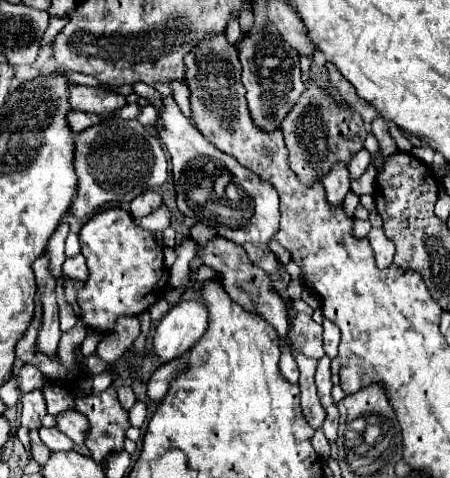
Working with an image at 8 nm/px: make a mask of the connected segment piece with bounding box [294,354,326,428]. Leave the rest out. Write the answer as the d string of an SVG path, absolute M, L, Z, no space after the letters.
M296 354L294 356L300 368L300 400L302 400L302 412L306 416L306 420L310 422L312 428L320 428L326 412L318 400L316 394L316 384L314 384L314 370L316 370L316 360L314 358L304 358L304 354Z

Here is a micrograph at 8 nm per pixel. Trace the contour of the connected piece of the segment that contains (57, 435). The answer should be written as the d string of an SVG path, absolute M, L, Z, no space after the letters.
M40 428L40 438L52 452L68 452L74 448L74 442L58 428Z

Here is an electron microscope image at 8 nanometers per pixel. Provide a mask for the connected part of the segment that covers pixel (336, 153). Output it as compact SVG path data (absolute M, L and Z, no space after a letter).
M306 82L304 94L288 112L282 124L282 132L290 152L290 166L306 186L322 180L336 162L350 164L352 156L364 148L364 140L368 136L368 128L360 114L354 114L348 110L348 106L338 104L332 100L332 96L326 96L320 88L312 86L312 82Z

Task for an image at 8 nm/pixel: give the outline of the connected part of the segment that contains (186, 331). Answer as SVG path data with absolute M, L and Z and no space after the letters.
M180 300L160 320L154 336L154 352L162 362L184 356L208 330L208 310L198 300Z

